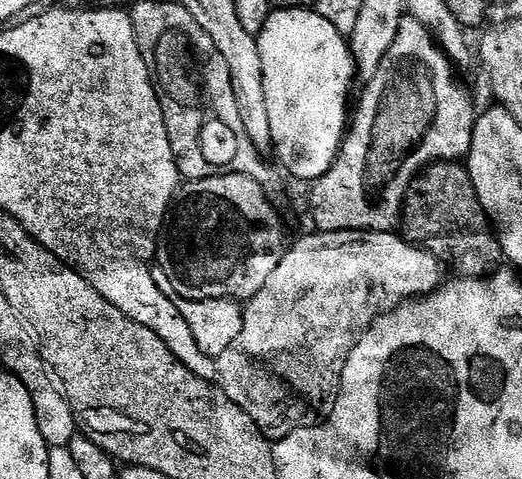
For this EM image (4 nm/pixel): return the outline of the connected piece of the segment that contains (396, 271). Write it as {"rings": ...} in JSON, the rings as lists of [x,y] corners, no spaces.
{"rings":[[[310,231],[307,237],[300,238],[295,245],[293,242],[287,248],[280,263],[276,263],[276,271],[272,271],[268,283],[264,283],[264,287],[260,287],[260,291],[256,291],[252,300],[245,302],[242,311],[242,330],[236,343],[232,343],[232,347],[228,347],[228,351],[224,351],[224,355],[216,358],[218,363],[217,384],[232,404],[246,410],[252,423],[256,423],[258,430],[268,439],[281,439],[297,429],[311,429],[313,425],[321,425],[323,421],[327,421],[330,418],[330,412],[336,407],[338,392],[342,389],[342,376],[344,367],[348,363],[348,355],[352,355],[352,351],[362,340],[362,336],[365,335],[371,323],[377,317],[389,313],[390,310],[399,309],[408,301],[427,297],[430,293],[435,293],[443,287],[444,266],[430,253],[409,243],[403,244],[402,253],[381,253],[374,241],[377,240],[372,239],[372,235],[368,231],[328,231],[327,233]]]}

